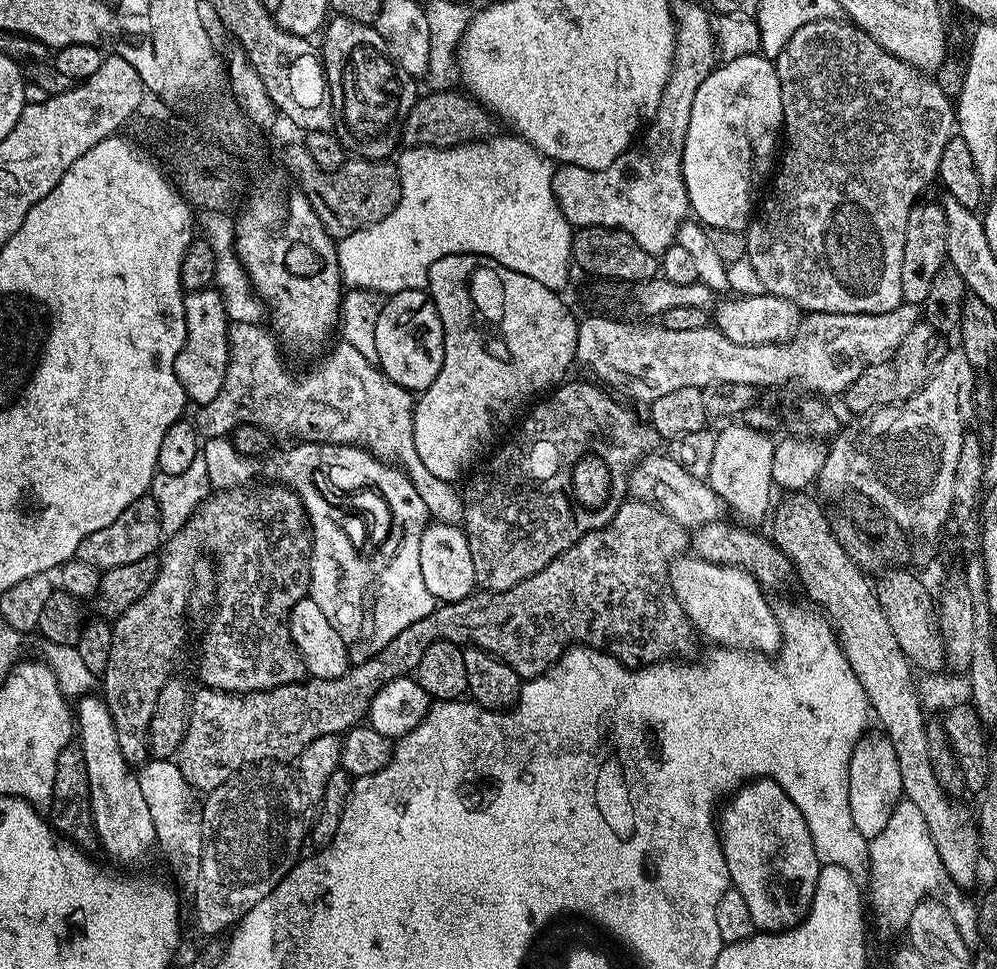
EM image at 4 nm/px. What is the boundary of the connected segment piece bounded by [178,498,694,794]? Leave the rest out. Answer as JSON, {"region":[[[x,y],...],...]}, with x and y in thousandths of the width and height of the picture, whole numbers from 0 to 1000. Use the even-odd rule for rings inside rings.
{"region":[[[627,515],[612,540],[603,545],[595,544],[594,548],[576,559],[576,563],[540,588],[540,592],[520,601],[520,605],[507,611],[481,609],[454,623],[438,622],[434,632],[427,634],[427,638],[419,638],[419,642],[411,642],[411,646],[403,650],[377,678],[350,688],[349,693],[339,700],[306,700],[266,714],[244,716],[202,709],[201,715],[198,713],[193,719],[193,740],[179,777],[180,793],[194,814],[208,819],[244,798],[249,793],[248,788],[261,791],[266,786],[296,785],[301,776],[315,766],[315,762],[341,760],[350,751],[358,750],[368,740],[375,716],[379,716],[379,712],[395,700],[413,698],[419,683],[423,683],[423,675],[427,675],[427,671],[431,671],[431,667],[440,660],[476,667],[515,689],[524,700],[546,697],[573,665],[610,673],[629,689],[660,685],[674,678],[689,678],[686,676],[694,669],[696,649],[670,600],[670,584],[678,575],[687,573],[691,566],[691,546],[676,539],[672,530],[657,520]]]}

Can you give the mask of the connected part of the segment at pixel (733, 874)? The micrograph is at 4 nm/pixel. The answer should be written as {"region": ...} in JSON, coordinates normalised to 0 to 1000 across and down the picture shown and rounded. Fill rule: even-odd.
{"region":[[[759,803],[743,809],[720,838],[720,862],[726,874],[730,907],[733,915],[748,927],[752,947],[756,947],[756,956],[763,962],[787,962],[801,954],[814,930],[798,929],[798,908],[794,908],[794,863],[786,863],[786,825],[789,821],[780,807]]]}

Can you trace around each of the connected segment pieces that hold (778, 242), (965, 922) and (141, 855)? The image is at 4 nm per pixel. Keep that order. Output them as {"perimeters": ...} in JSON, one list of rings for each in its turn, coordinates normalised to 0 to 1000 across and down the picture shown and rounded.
{"perimeters":[[[[843,19],[821,21],[804,27],[792,39],[790,46],[777,59],[780,85],[784,89],[784,114],[786,115],[785,139],[790,140],[790,154],[785,154],[784,164],[777,179],[778,191],[774,194],[774,203],[761,216],[760,222],[748,236],[750,245],[749,266],[759,280],[767,302],[771,305],[788,308],[796,312],[807,323],[836,322],[837,324],[885,324],[889,320],[897,320],[907,313],[905,303],[905,262],[909,258],[909,229],[913,225],[913,217],[924,205],[927,193],[934,186],[940,185],[943,176],[945,155],[949,155],[949,147],[960,135],[959,114],[956,104],[938,87],[934,77],[913,69],[897,56],[893,56],[873,35],[854,23]]],[[[909,824],[898,833],[895,842],[883,861],[871,872],[872,911],[871,933],[879,945],[879,956],[887,964],[908,961],[917,936],[927,928],[941,928],[953,939],[960,962],[972,976],[983,970],[980,934],[970,929],[968,922],[956,912],[952,900],[941,883],[933,865],[924,836]]],[[[99,717],[79,719],[74,731],[74,747],[78,752],[78,770],[86,782],[86,801],[90,811],[92,847],[99,874],[105,875],[120,892],[140,892],[157,874],[153,845],[139,811],[137,798],[122,782],[114,741],[108,725]]]]}

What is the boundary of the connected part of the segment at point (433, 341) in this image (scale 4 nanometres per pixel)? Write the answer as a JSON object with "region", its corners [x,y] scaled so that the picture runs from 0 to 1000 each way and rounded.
{"region":[[[424,297],[394,301],[384,311],[379,324],[379,336],[375,336],[375,372],[381,383],[385,384],[399,398],[408,400],[414,407],[420,407],[439,390],[439,382],[443,382],[445,373],[445,337],[439,328],[437,313]]]}

